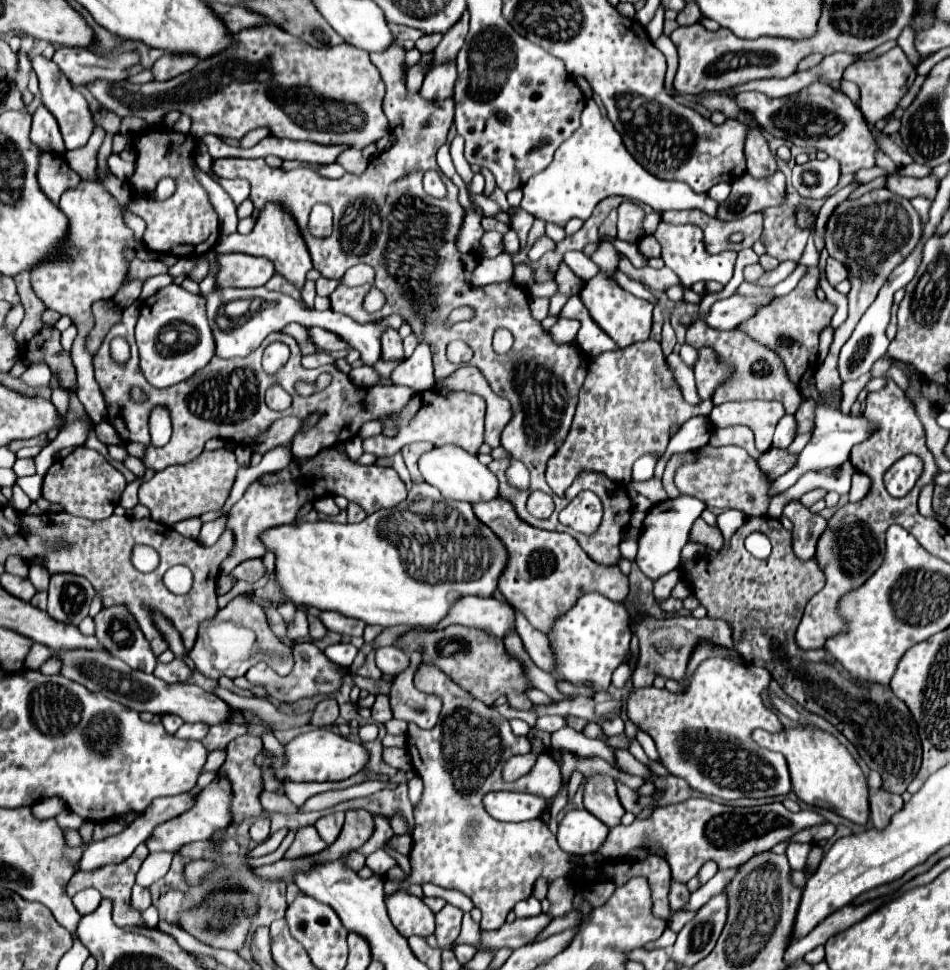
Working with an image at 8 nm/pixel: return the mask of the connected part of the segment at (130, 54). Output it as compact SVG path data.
M61 47L55 51L53 61L75 85L85 85L95 79L125 81L129 79L127 69L139 63L139 51L135 49L103 57L85 47Z

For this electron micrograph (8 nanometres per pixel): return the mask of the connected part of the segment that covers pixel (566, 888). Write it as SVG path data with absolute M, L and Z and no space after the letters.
M557 879L551 885L553 887L549 887L549 895L547 895L547 899L551 901L549 915L551 917L565 917L573 909L571 907L571 899L575 895L573 885L567 879Z

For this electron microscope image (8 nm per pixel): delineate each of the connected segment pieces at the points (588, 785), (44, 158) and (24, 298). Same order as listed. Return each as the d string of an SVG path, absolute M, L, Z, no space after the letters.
M591 775L583 779L583 801L585 809L601 819L607 827L621 823L625 809L619 803L615 793L615 781L609 775Z
M43 153L41 155L41 165L39 165L39 185L43 193L57 205L59 197L63 195L65 189L75 187L81 177L67 165L63 155L57 153Z
M27 271L21 272L14 277L14 280L20 302L25 311L21 325L19 325L19 329L17 329L17 333L15 333L15 339L17 339L17 343L19 343L19 353L21 353L21 357L29 359L31 363L43 359L43 361L51 367L51 371L55 371L55 373L59 375L61 385L69 389L69 387L75 383L75 367L73 367L73 363L71 363L69 353L65 353L63 347L59 345L59 331L57 331L55 327L47 327L47 325L41 321L41 315L43 315L43 311L45 311L45 305L39 303L39 299L37 299L34 295L35 293L32 292L30 273Z

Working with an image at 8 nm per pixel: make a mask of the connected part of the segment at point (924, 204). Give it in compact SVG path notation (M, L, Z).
M921 195L921 197L913 197L913 199L911 199L911 205L915 207L915 211L919 211L921 223L923 223L923 227L925 227L925 225L927 225L927 221L929 221L929 209L931 209L933 201Z

